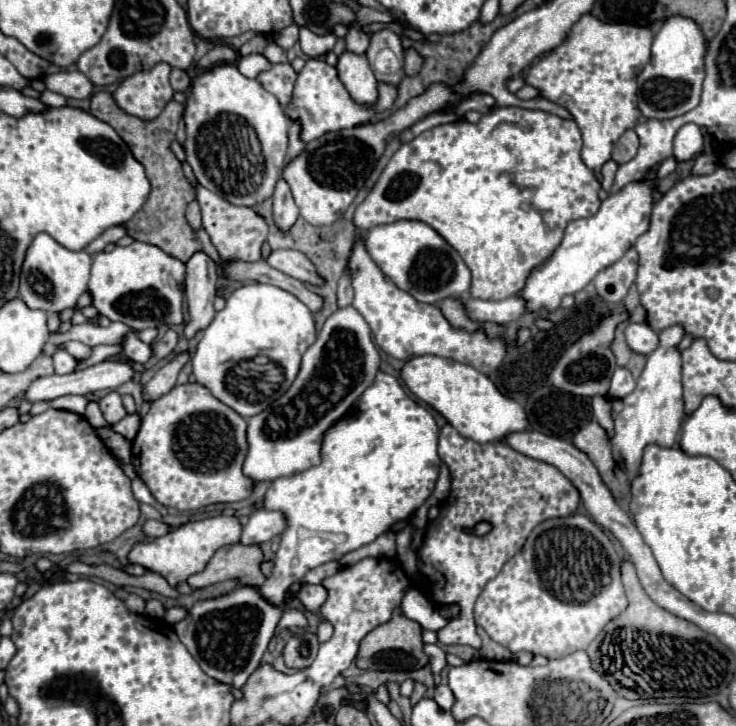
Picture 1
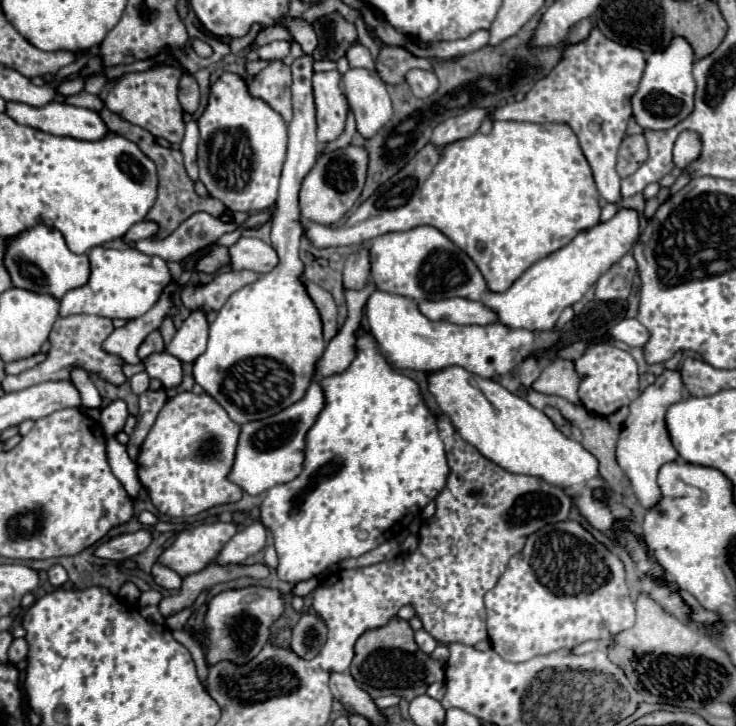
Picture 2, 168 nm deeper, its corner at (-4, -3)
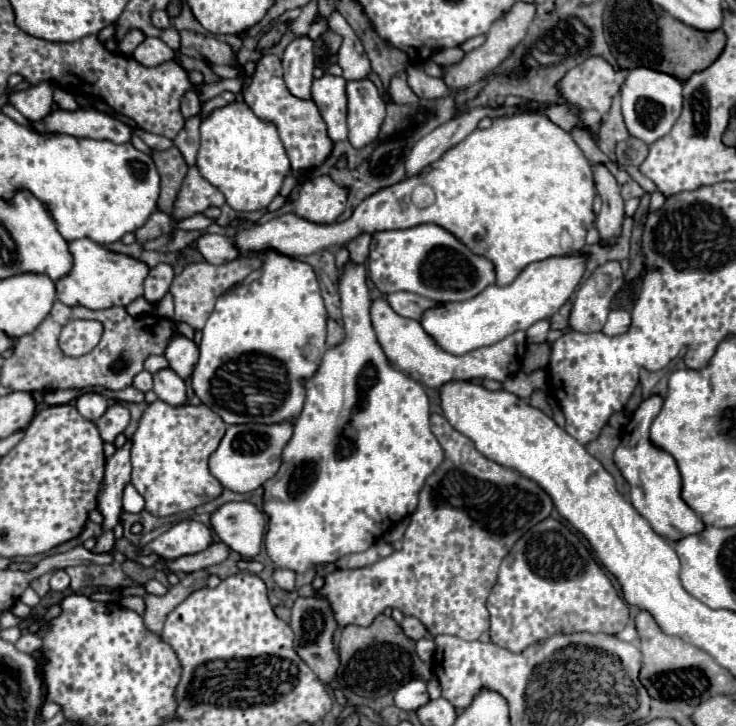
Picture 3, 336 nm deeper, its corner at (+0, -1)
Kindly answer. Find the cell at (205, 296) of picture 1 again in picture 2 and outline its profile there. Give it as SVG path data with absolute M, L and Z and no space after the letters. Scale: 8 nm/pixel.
M197 308L181 324L175 338L171 340L171 344L165 350L169 354L177 356L181 362L195 362L205 350L207 330L209 330L207 314L201 308Z

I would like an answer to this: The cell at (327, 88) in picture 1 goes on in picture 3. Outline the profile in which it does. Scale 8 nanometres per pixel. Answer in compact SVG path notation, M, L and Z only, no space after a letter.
M325 74L313 82L311 98L315 100L333 142L347 140L347 96L345 79L342 76Z

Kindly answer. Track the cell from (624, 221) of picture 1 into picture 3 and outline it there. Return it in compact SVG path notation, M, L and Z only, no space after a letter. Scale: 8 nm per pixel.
M563 256L533 262L509 286L501 288L491 284L485 288L485 292L481 292L481 296L475 296L473 300L463 300L457 304L435 304L433 308L427 308L419 324L441 350L461 356L471 350L491 346L517 330L527 330L531 324L553 316L569 300L583 272L585 256Z

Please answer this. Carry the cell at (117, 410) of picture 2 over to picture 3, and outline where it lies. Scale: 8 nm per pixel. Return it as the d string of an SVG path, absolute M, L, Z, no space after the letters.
M111 404L107 412L95 422L99 428L99 434L105 442L115 442L115 438L127 428L129 424L129 410L123 404Z

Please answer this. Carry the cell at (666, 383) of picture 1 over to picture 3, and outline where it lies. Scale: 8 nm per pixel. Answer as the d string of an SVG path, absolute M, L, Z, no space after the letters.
M651 396L633 414L633 420L625 426L623 438L619 448L615 450L615 464L625 476L627 482L631 482L631 504L633 508L651 524L651 528L669 542L679 542L681 538L689 534L699 534L705 530L705 524L701 518L679 498L681 494L681 474L677 472L677 464L673 456L667 452L661 452L659 448L653 448L649 444L649 428L655 420L657 412L661 410L661 396Z

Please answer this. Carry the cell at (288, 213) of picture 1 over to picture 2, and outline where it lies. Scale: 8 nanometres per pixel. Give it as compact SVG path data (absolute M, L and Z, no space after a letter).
M297 58L291 64L291 72L293 120L289 122L289 148L271 222L271 244L281 262L269 274L261 274L259 280L229 296L209 328L205 352L193 362L195 382L207 394L211 394L237 424L269 418L301 400L313 378L315 362L325 350L321 318L313 306L313 300L305 294L305 286L301 284L303 266L299 260L303 222L297 206L297 194L301 180L311 170L319 154L311 90L313 58Z

